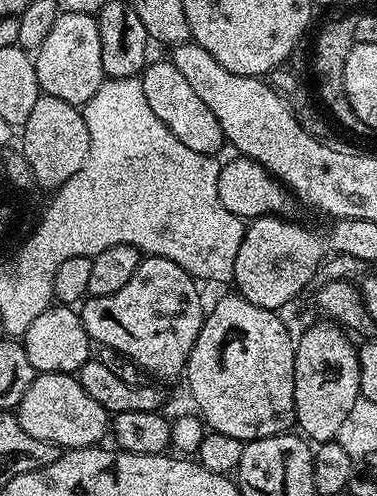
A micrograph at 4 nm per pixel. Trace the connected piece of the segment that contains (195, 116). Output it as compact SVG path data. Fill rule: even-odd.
M172 60L157 61L146 64L140 74L143 95L147 95L147 104L151 106L151 111L163 119L165 126L179 139L186 147L191 147L191 151L208 153L210 155L220 154L221 148L226 148L227 142L223 135L223 127L219 127L219 119L215 119L215 114L203 99L199 99L197 92L191 88L191 83L183 79L183 74L179 72L179 67L173 65Z

